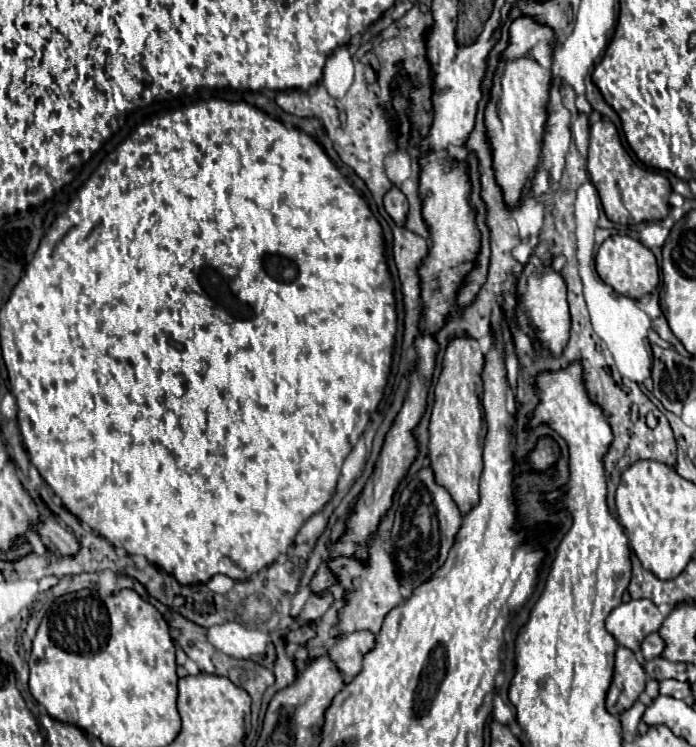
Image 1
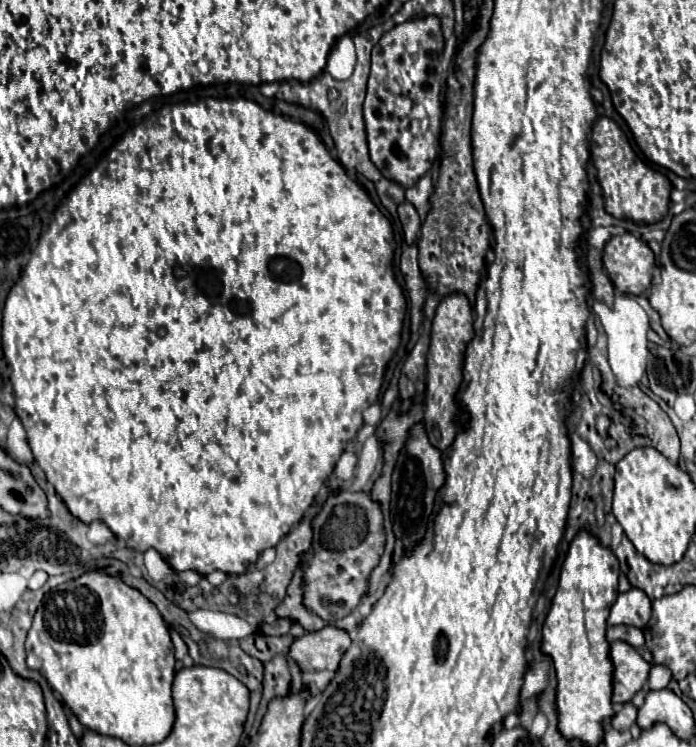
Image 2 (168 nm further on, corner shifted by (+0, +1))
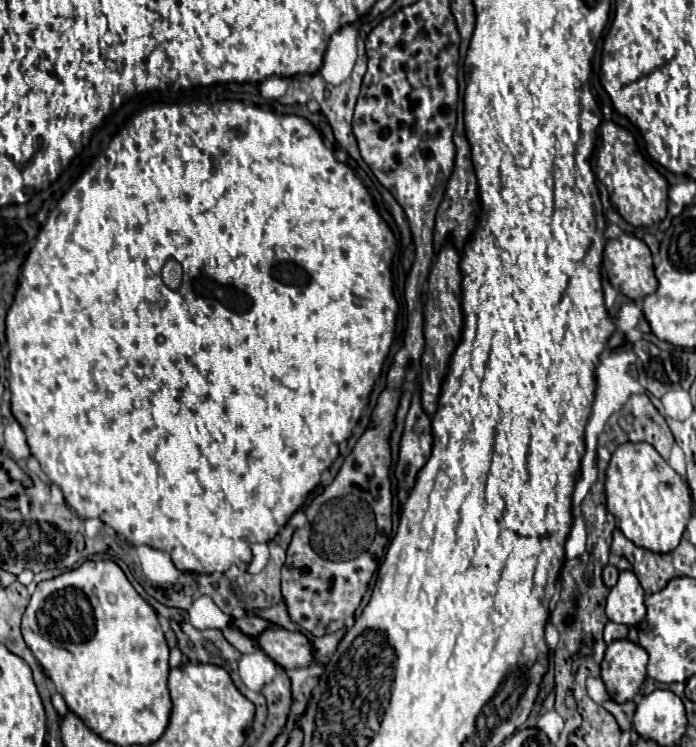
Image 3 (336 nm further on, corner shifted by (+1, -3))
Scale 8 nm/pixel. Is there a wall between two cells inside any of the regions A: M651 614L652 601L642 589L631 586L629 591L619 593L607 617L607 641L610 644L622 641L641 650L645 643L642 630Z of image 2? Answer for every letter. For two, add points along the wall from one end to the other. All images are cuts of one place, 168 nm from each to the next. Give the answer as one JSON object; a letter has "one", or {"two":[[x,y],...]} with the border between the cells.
{"A":{"two":[[608,627],[616,624],[631,624],[642,629]]}}

